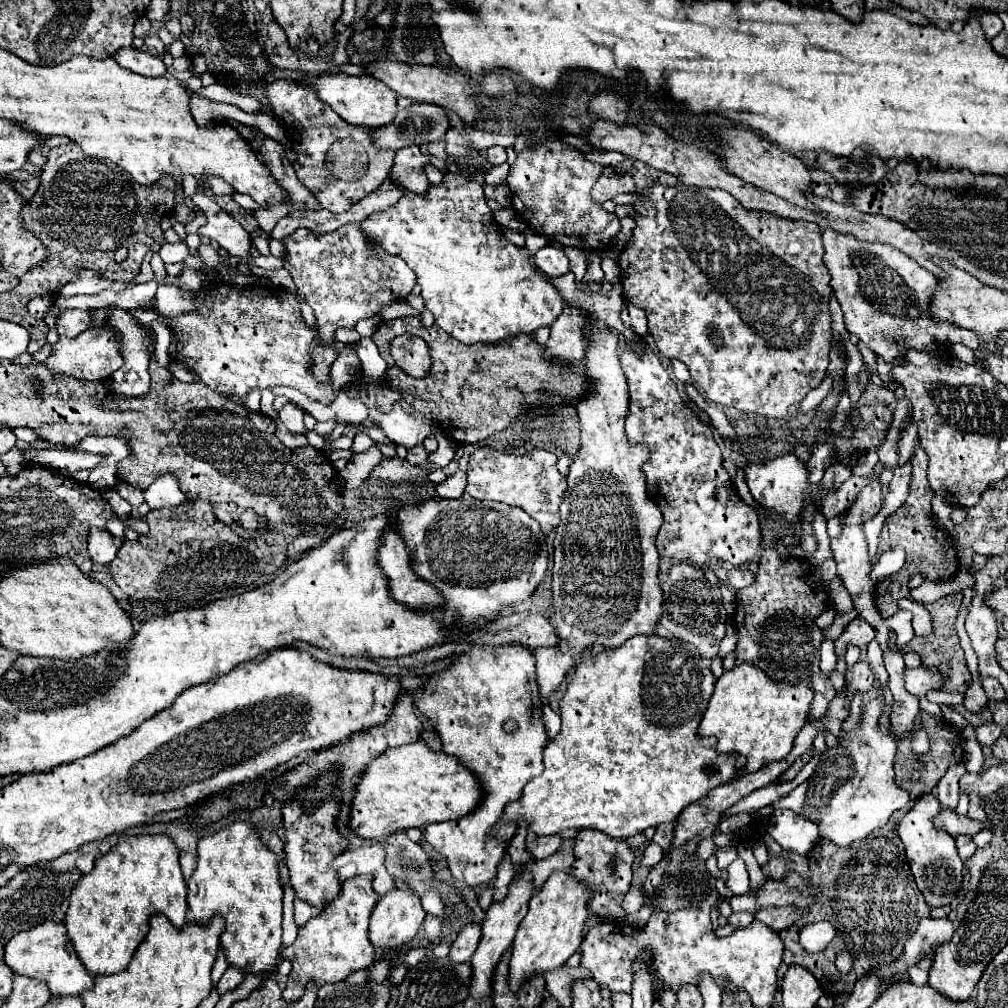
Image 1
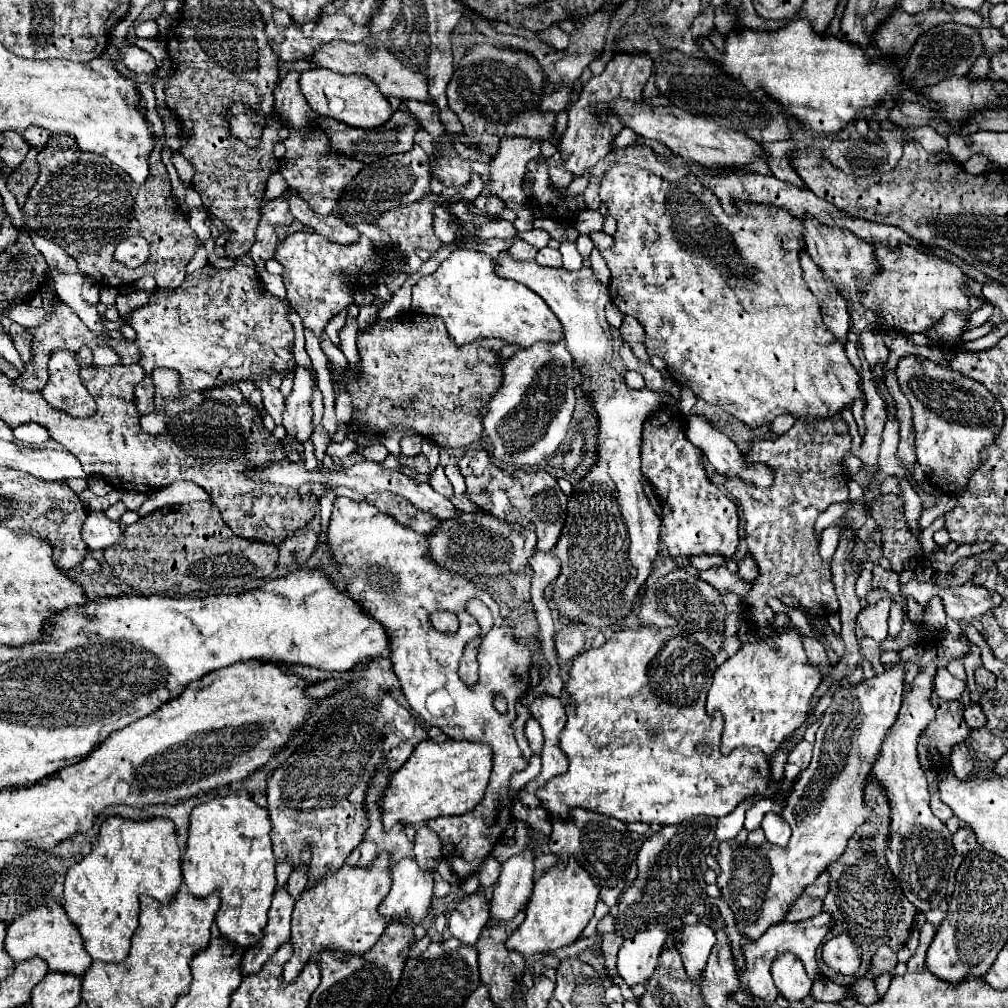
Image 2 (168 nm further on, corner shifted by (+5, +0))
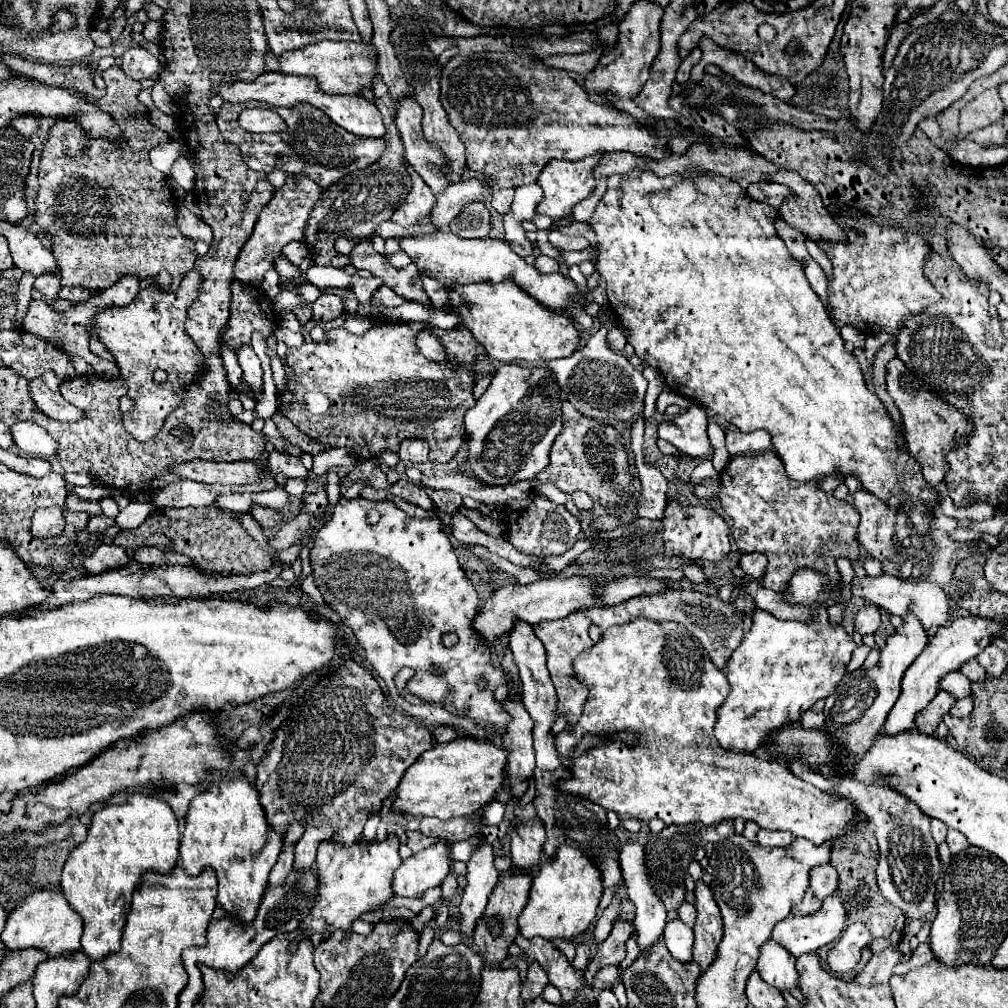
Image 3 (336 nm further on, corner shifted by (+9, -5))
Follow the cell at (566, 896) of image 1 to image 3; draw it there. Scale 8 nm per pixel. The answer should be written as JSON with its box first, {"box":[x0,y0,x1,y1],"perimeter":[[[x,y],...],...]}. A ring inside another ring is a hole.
{"box":[519,845,603,939],"perimeter":[[[561,845],[555,859],[541,865],[541,871],[533,879],[529,903],[519,917],[519,931],[523,937],[543,939],[573,939],[589,929],[597,915],[597,905],[603,895],[601,871],[593,867],[591,859],[585,859],[581,851]]]}

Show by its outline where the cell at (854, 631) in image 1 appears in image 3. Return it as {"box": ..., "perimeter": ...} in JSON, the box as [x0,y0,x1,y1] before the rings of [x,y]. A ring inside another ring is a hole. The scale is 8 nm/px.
{"box":[855,605,881,635],"perimeter":[[[865,605],[855,615],[855,631],[861,635],[873,635],[881,625],[881,613],[875,605]]]}

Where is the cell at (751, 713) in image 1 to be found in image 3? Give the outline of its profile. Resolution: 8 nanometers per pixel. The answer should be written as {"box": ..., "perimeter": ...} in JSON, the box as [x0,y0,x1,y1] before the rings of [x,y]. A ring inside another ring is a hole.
{"box":[715,605,857,753],"perimeter":[[[817,605],[811,607],[811,621],[783,621],[771,615],[769,611],[755,611],[751,617],[751,629],[745,633],[741,645],[733,651],[725,675],[731,683],[731,693],[725,703],[719,707],[715,738],[725,749],[755,753],[757,747],[767,739],[767,735],[793,719],[801,719],[803,711],[815,705],[819,699],[829,697],[837,683],[843,679],[845,669],[851,659],[851,651],[857,647],[855,641],[847,635],[843,625],[833,625],[829,621],[827,609]]]}

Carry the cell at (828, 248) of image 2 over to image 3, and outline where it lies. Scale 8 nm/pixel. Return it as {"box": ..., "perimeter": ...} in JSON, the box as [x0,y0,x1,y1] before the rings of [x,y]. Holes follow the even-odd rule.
{"box":[765,169,845,243],"perimeter":[[[779,169],[779,171],[775,171],[773,175],[769,175],[769,179],[765,179],[765,181],[781,183],[781,185],[785,185],[785,187],[791,189],[789,199],[785,199],[785,203],[781,203],[781,207],[779,207],[779,215],[781,215],[787,223],[791,223],[793,227],[797,227],[803,235],[811,237],[815,243],[819,243],[821,239],[825,239],[825,241],[829,241],[829,243],[845,241],[845,231],[835,223],[835,219],[831,217],[831,213],[825,209],[825,205],[823,205],[819,193],[817,193],[805,179],[801,179],[799,173],[787,171],[787,169]]]}

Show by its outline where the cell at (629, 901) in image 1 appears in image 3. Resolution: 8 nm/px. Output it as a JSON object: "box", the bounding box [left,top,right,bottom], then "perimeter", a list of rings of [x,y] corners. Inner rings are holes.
{"box":[573,943,591,971],"perimeter":[[[579,943],[577,945],[577,955],[575,955],[575,961],[573,961],[573,967],[577,971],[585,971],[587,963],[589,963],[589,957],[591,957],[591,947],[587,943]]]}

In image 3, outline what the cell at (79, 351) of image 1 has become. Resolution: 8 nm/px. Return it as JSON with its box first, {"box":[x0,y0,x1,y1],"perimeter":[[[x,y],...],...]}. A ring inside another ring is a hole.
{"box":[29,373,81,423],"perimeter":[[[45,373],[29,383],[29,395],[31,395],[33,403],[45,415],[49,415],[57,421],[73,423],[73,421],[81,419],[81,411],[61,397],[59,385],[61,385],[61,381],[57,379],[55,373]]]}

